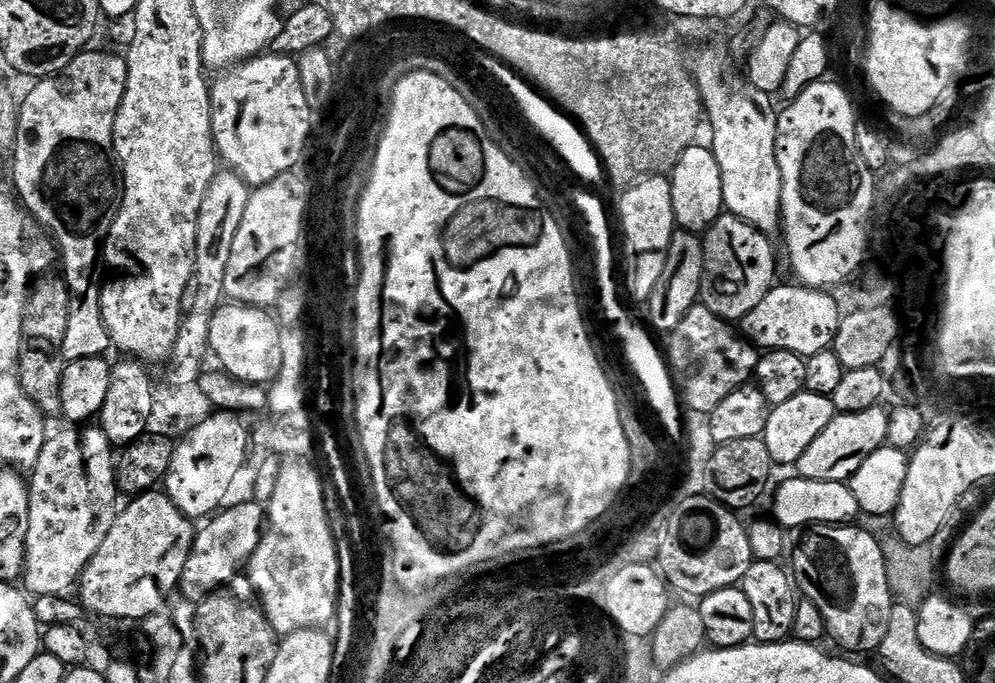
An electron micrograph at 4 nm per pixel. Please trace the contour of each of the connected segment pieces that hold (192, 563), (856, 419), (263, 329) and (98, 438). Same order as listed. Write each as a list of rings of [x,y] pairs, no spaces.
[[[249,502],[236,504],[233,508],[225,507],[219,514],[213,515],[196,533],[196,540],[190,550],[190,558],[186,558],[186,570],[182,570],[179,591],[187,599],[199,602],[227,586],[234,577],[241,575],[242,569],[258,550],[260,540],[264,537],[266,527],[266,508],[263,504]]]
[[[884,410],[840,414],[832,425],[812,444],[798,465],[799,475],[805,480],[825,480],[842,484],[860,475],[865,464],[889,443],[889,413]]]
[[[225,302],[210,322],[211,355],[221,360],[223,371],[243,384],[271,385],[282,370],[282,329],[271,311],[255,308],[253,304]]]
[[[98,426],[85,427],[81,436],[79,427],[64,427],[68,428],[54,433],[53,436],[51,433],[45,439],[42,454],[38,454],[38,462],[28,484],[30,524],[29,534],[26,536],[22,584],[33,597],[60,596],[71,588],[73,591],[79,585],[80,575],[86,570],[90,558],[98,554],[106,534],[110,534],[110,526],[114,526],[118,511],[117,461],[114,454],[112,458],[113,444]]]

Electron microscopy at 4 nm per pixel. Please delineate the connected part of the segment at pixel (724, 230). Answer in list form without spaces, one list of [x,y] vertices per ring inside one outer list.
[[[731,214],[721,215],[704,244],[703,307],[725,322],[743,321],[752,315],[777,283],[776,252],[768,240],[771,239],[765,233],[746,221]]]

